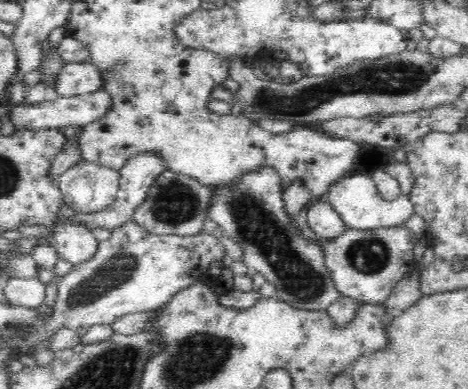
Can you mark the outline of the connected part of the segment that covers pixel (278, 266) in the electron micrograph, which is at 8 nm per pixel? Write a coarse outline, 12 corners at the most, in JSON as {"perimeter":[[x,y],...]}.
{"perimeter":[[272,169],[216,187],[208,218],[243,245],[276,297],[323,310],[338,295],[321,241],[283,212]]}

